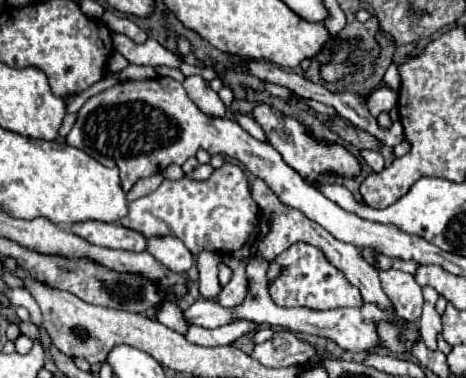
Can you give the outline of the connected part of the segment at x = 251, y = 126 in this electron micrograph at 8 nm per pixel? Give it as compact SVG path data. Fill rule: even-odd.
M235 111L233 115L235 115L237 123L239 123L239 125L249 133L249 135L253 135L253 137L259 139L259 141L265 141L265 133L261 131L261 127L259 127L259 125L249 117L249 115L241 115L239 111Z

